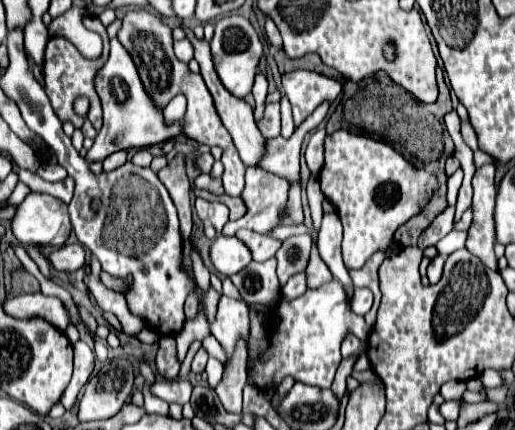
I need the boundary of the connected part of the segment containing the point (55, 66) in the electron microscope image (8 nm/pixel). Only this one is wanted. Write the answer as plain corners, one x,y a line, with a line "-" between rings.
86,16
84,18
84,26
88,30
94,30
94,32
98,32
102,36
102,40
104,40
104,52
102,52
102,56
96,58
96,60
82,58
82,54
76,50
76,46
68,38
64,38
64,36
52,36
48,40
48,44
46,44
46,50
44,50
44,64
42,64
44,66
44,88
46,88
46,94
48,94
50,102
52,102
52,108
58,114
58,118
62,122
70,120
76,128
80,128
80,124
84,122
84,118
74,112
74,102
76,102
76,98
86,96
90,100
90,110
88,110
86,118
92,122
92,126
96,130
100,130
102,128
102,106
100,106
100,100
98,100
98,94
96,94
96,88
94,88
94,78
96,78
98,70
104,66
104,62
108,58
110,44
108,44
106,28
104,28
104,24
100,22
98,16

